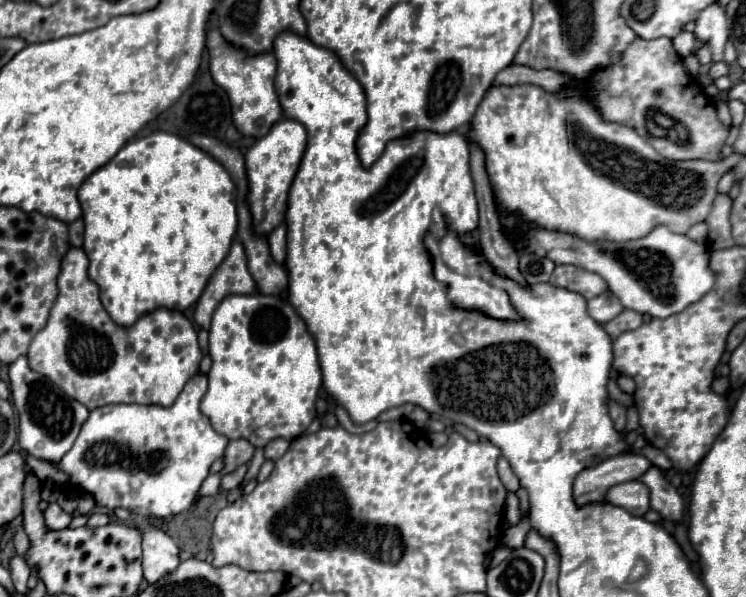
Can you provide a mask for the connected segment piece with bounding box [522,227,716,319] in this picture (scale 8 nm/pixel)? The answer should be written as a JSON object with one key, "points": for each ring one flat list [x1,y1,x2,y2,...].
{"points":[[656,227,644,239,614,243,596,241,588,243,580,237,532,229,528,239,528,249,522,253,536,253,552,259,556,265,570,263,584,267,586,271,598,273,606,279,610,291,620,299,626,309,638,313,648,313,652,317,670,317,684,311,690,303,702,299,714,285,716,273,710,269,710,251,706,245,692,241,686,235,672,233,668,227]]}

